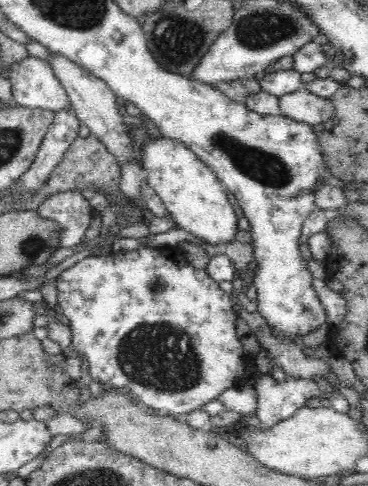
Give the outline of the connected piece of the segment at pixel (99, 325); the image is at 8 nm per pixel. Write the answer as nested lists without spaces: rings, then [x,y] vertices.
[[[161,241],[161,247],[158,248],[146,246],[122,254],[109,253],[106,256],[99,253],[98,256],[88,256],[58,275],[55,284],[57,305],[63,311],[63,316],[69,319],[69,327],[72,331],[72,347],[75,354],[87,361],[92,379],[101,383],[108,383],[113,389],[120,389],[130,396],[137,397],[147,407],[176,417],[183,417],[191,411],[199,410],[199,407],[206,403],[217,400],[219,393],[223,393],[225,389],[236,385],[237,375],[243,375],[247,371],[255,371],[255,369],[252,369],[252,359],[244,355],[243,345],[239,342],[239,337],[235,332],[235,329],[237,329],[235,321],[237,321],[238,315],[233,310],[229,294],[223,291],[218,282],[207,272],[189,264],[179,246],[171,247],[171,245],[165,245],[165,241]]]

